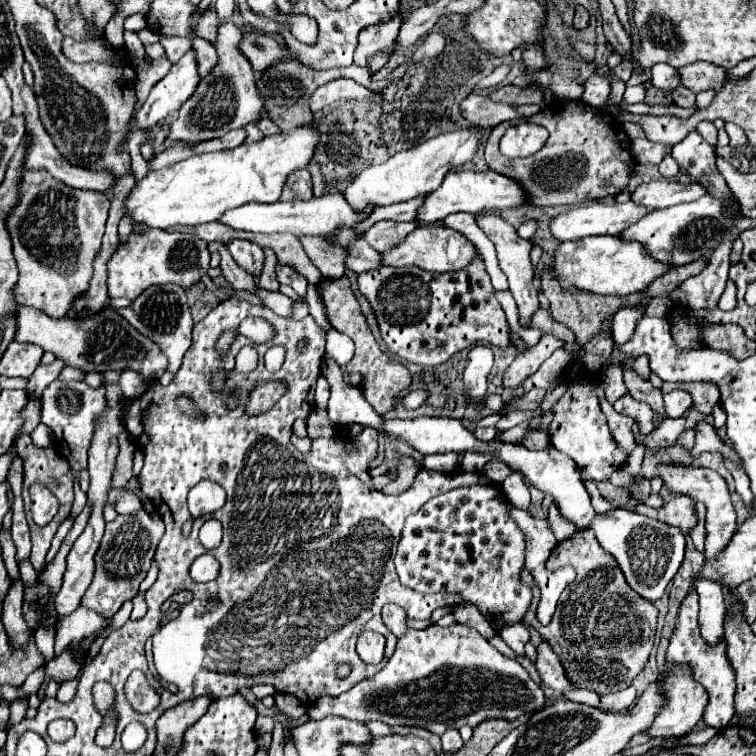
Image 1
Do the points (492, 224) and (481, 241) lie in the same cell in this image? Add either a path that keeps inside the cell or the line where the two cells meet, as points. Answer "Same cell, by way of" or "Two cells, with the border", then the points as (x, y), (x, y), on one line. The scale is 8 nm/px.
Two cells, with the border (476, 216), (478, 227), (484, 231), (486, 237), (495, 245), (499, 266), (507, 277), (509, 289)

